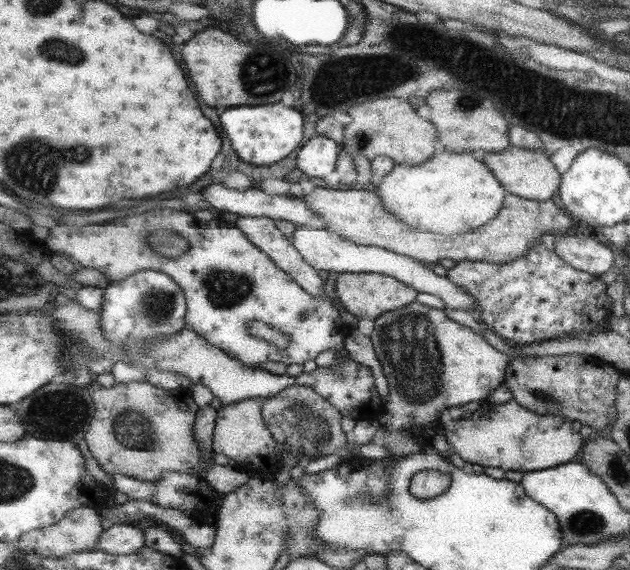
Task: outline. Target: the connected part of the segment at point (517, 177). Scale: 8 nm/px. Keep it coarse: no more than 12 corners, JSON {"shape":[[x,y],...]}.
{"shape":[[542,150],[485,153],[508,193],[544,202],[561,185]]}

